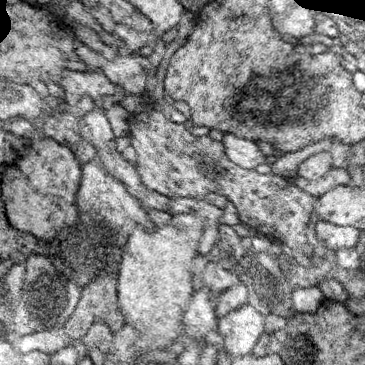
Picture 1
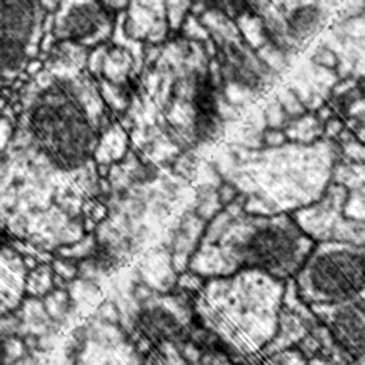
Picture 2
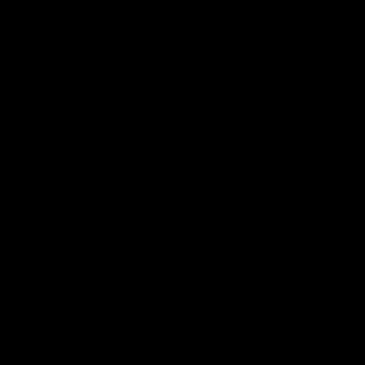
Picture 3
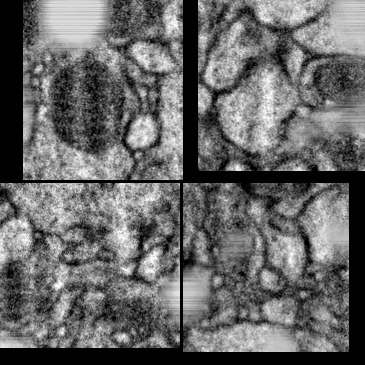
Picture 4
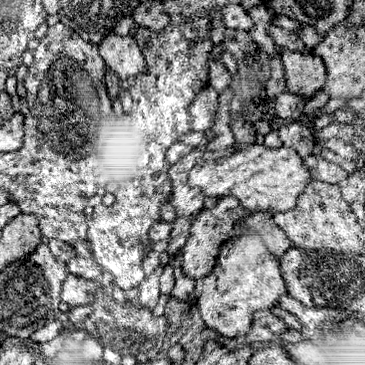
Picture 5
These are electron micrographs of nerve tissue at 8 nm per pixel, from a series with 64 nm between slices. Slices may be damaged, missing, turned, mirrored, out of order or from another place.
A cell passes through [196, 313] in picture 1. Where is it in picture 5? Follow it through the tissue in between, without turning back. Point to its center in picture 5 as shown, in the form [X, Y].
[298, 136]

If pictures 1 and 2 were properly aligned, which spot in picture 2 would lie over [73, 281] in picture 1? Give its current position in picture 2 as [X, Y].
[317, 252]

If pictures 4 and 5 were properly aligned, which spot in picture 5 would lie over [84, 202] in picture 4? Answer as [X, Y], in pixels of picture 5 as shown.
[86, 217]

